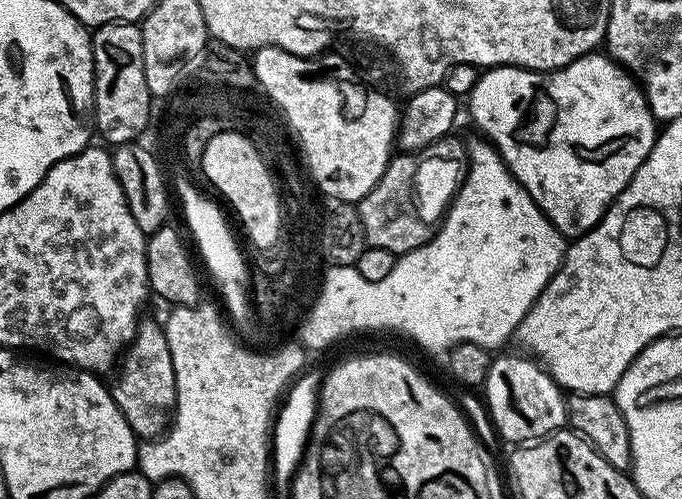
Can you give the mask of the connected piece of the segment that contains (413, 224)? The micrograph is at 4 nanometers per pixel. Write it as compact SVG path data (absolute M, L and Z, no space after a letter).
M445 138L417 152L393 155L382 178L358 201L364 243L397 254L412 252L431 240L468 172L468 144Z

